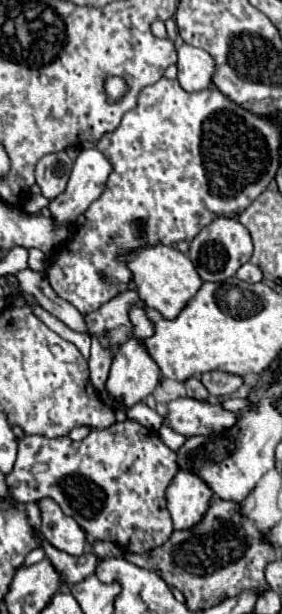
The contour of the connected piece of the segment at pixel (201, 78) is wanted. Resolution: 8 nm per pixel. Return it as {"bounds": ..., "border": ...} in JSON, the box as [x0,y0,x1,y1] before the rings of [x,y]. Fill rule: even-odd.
{"bounds":[178,44,214,92],"border":[[[182,44],[178,48],[178,82],[186,92],[198,92],[212,84],[214,60],[208,52]]]}

